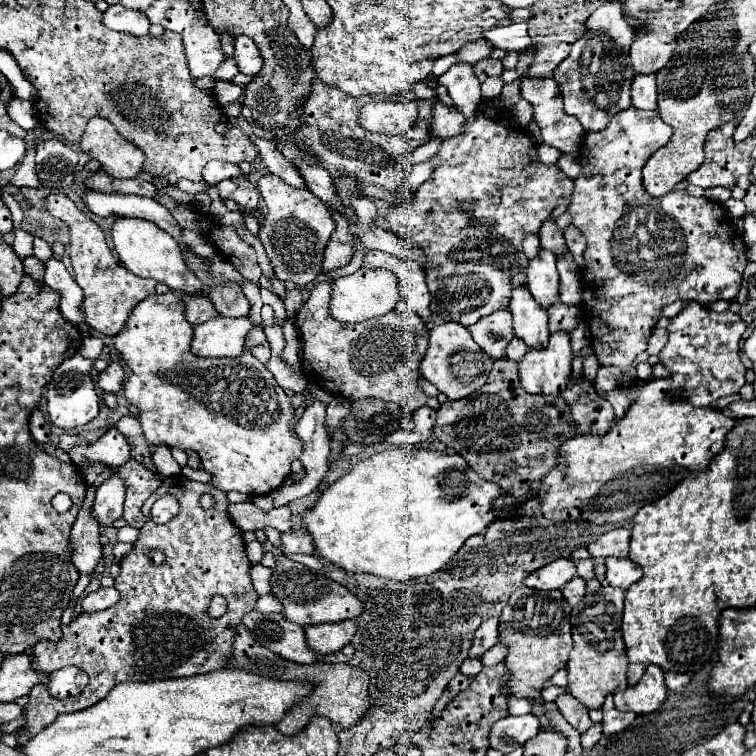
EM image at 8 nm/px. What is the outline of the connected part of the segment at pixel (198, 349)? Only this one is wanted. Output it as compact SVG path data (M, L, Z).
M219 314L195 326L191 350L197 356L217 356L217 358L239 356L243 352L245 336L251 328L253 328L253 320L249 316L229 318Z

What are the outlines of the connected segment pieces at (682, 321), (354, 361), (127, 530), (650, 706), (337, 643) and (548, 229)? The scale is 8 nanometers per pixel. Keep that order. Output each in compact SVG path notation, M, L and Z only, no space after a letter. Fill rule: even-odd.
M695 300L685 302L683 310L671 318L669 340L659 354L659 362L669 370L673 384L671 398L685 400L691 406L703 408L717 398L735 394L745 380L745 368L739 358L739 342L745 332L745 320L735 312L714 312Z
M317 282L311 288L309 300L297 312L295 324L301 334L301 370L313 386L323 386L333 394L341 394L347 400L379 398L395 402L403 412L413 412L427 402L427 396L419 390L419 362L427 350L427 334L423 320L407 312L387 312L375 320L359 324L339 322L329 312L333 284Z
M131 526L119 528L119 532L117 532L117 542L129 542L129 544L135 544L137 538L139 538L139 530L137 530L137 528L131 528Z
M647 666L647 672L635 686L619 688L615 692L615 706L619 710L631 710L635 714L649 714L661 708L667 694L667 686L663 682L663 670L659 666Z
M343 620L335 624L313 624L305 626L307 644L319 654L333 654L347 646L357 630L355 620Z
M551 218L543 224L543 230L539 230L539 238L541 238L541 246L551 250L555 256L563 256L567 252L565 238Z

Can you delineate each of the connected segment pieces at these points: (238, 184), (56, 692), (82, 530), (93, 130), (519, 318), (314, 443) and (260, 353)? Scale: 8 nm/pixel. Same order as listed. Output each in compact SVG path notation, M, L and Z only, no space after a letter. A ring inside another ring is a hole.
M227 178L217 184L219 198L235 200L241 204L241 210L253 210L261 206L261 192L247 178Z
M63 668L57 670L55 674L51 674L51 694L55 698L69 698L79 694L79 690L83 690L83 686L87 686L87 674L83 674L83 670L79 668Z
M95 488L87 490L85 504L73 524L71 530L71 542L69 542L69 556L75 568L81 576L91 576L95 566L101 558L101 542L99 542L99 526L95 526L95 520L89 514L89 508L95 498Z
M95 116L89 120L81 142L81 150L97 160L101 168L113 178L133 178L141 172L143 152L127 142L111 122Z
M515 286L511 290L509 312L513 314L513 330L517 338L521 338L527 346L547 346L547 310L539 306L527 286Z
M311 398L311 404L307 406L307 410L303 412L301 420L295 426L297 434L305 442L305 454L301 464L307 470L307 474L303 476L301 482L279 486L279 490L271 494L275 498L275 506L285 506L297 498L311 494L327 474L331 448L323 428L323 418L325 418L325 404L317 398Z
M265 340L263 344L259 344L259 346L251 348L249 352L251 352L251 354L255 354L255 358L259 358L263 364L267 364L267 362L269 362L269 358L271 358L271 346L269 346L269 342L267 342L267 340Z

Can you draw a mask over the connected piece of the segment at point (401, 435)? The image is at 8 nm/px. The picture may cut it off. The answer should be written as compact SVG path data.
M397 430L397 432L389 434L383 442L387 442L387 444L395 444L395 446L413 446L413 444L423 442L423 436L421 436L421 434L417 434L417 432Z

